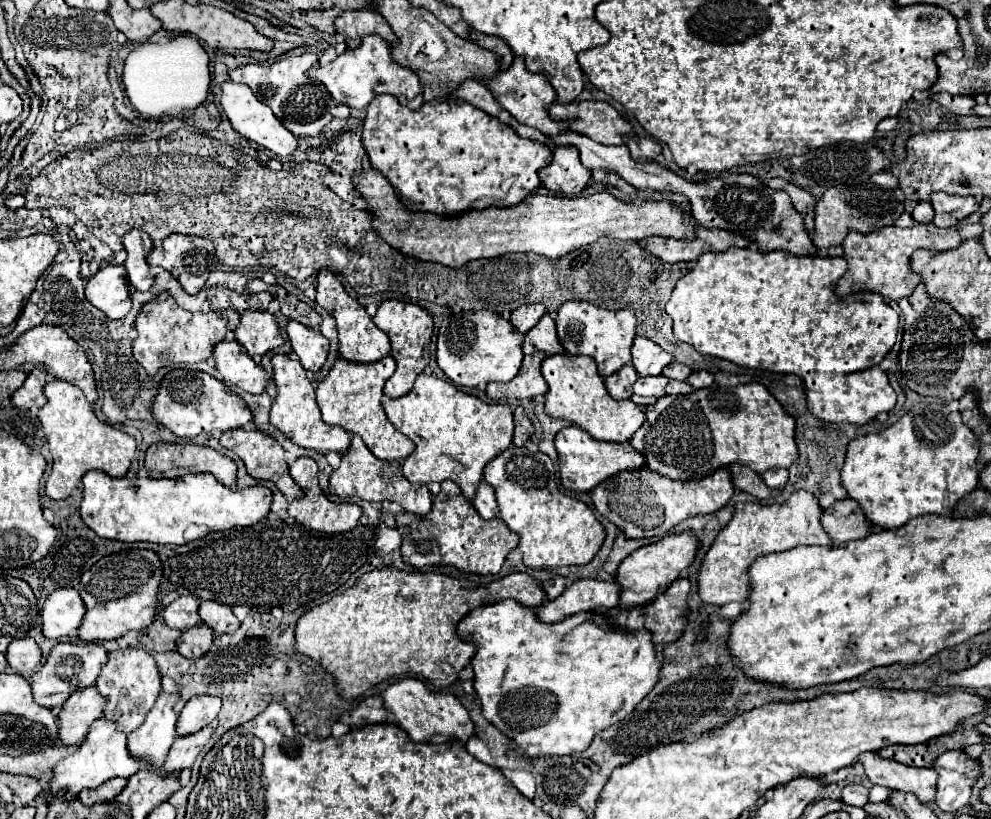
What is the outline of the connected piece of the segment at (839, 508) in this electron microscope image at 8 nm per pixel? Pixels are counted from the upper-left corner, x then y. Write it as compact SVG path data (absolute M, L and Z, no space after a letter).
M851 498L839 500L833 506L829 506L821 514L821 526L825 528L825 532L829 532L829 536L835 542L849 542L849 540L865 538L869 530L873 530L873 526L861 514L859 504Z

